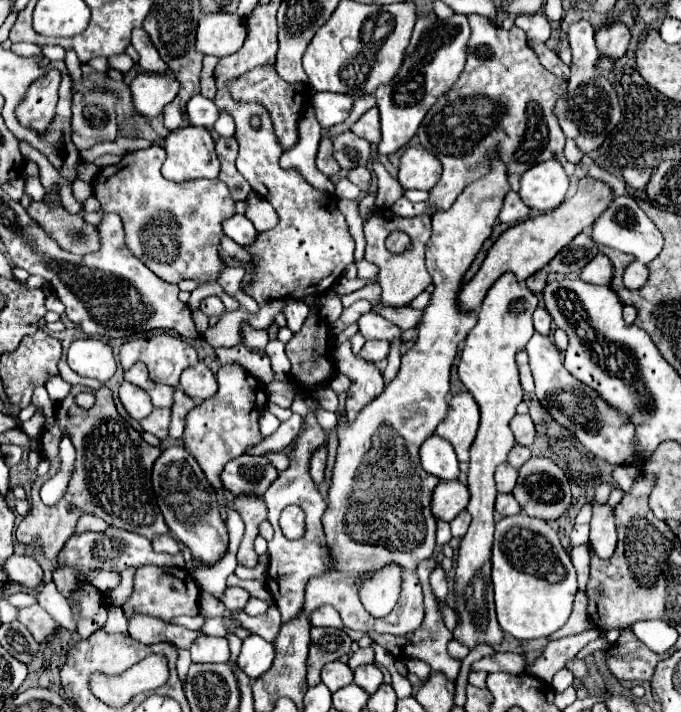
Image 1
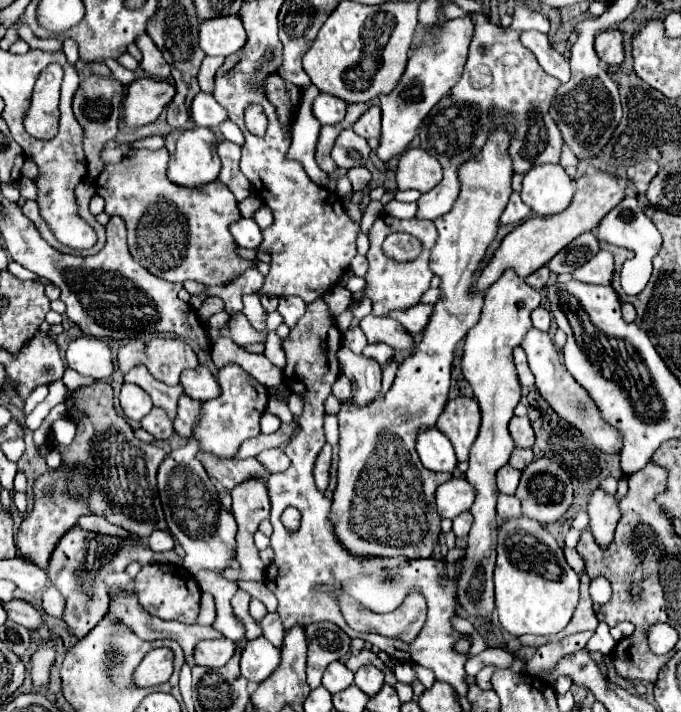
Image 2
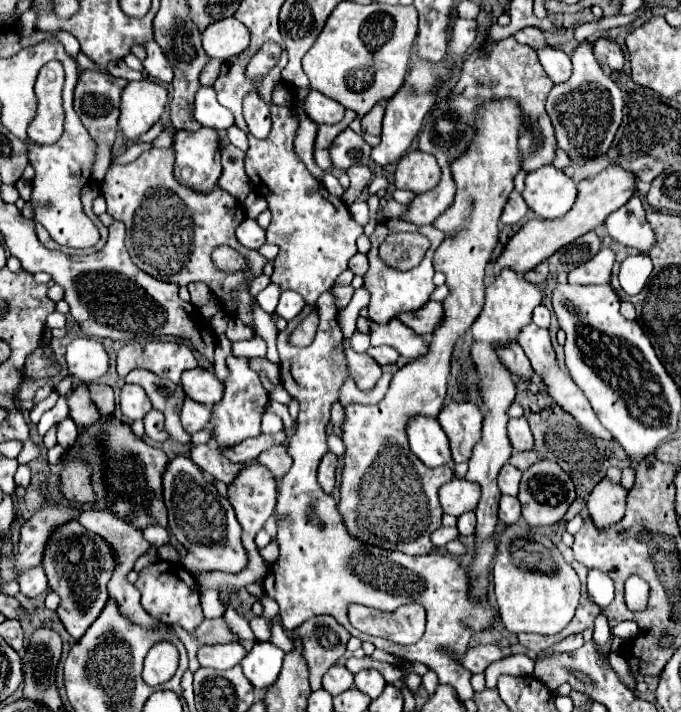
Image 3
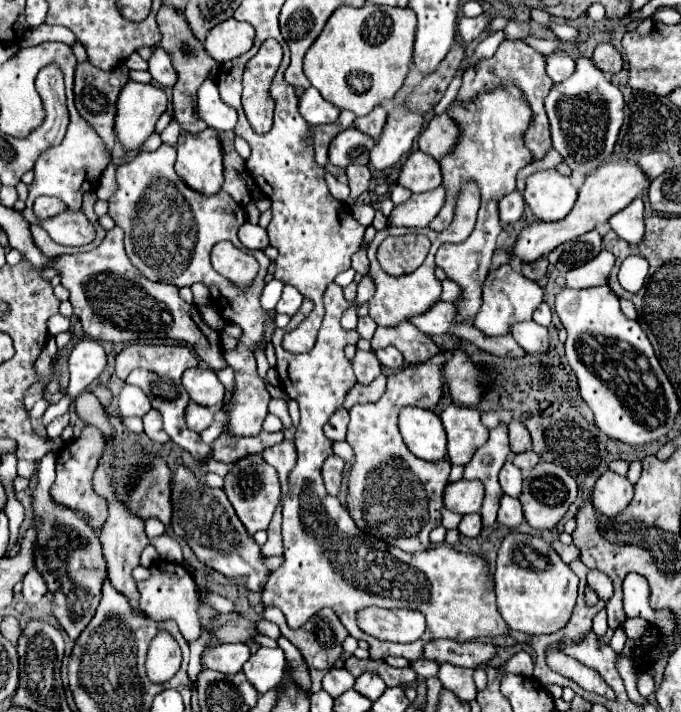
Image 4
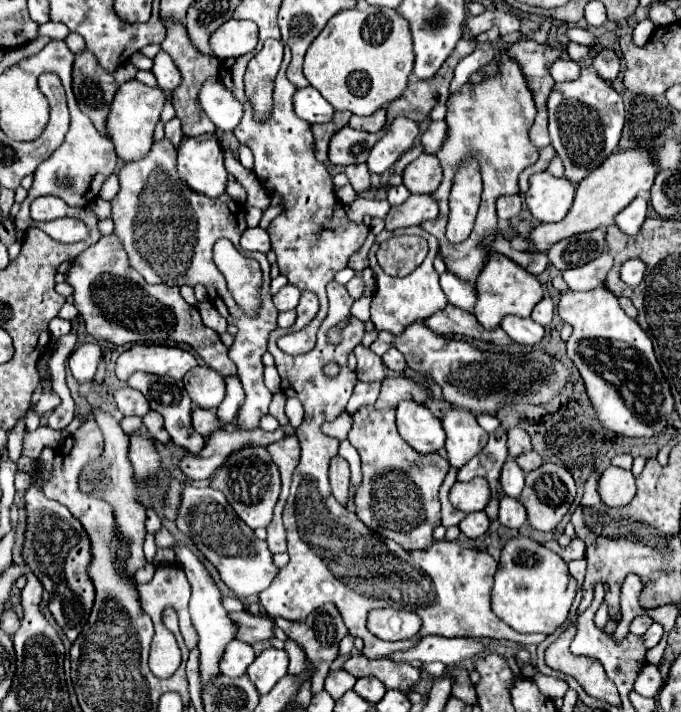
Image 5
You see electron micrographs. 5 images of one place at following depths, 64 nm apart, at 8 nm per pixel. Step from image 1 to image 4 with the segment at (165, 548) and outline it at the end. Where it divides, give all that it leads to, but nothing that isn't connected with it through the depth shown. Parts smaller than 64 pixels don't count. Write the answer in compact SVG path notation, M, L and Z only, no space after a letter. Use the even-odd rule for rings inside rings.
M148 518L146 520L146 534L148 534L150 540L160 536L160 534L164 534L164 524L160 524L158 518Z

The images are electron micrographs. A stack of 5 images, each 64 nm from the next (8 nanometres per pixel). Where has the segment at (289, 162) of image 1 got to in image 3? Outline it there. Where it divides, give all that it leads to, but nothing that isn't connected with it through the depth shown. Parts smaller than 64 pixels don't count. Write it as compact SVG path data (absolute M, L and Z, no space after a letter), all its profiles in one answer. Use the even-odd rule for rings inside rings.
M300 110L300 132L296 134L296 154L304 160L304 164L308 164L308 170L322 180L324 172L320 168L316 168L312 150L314 150L314 140L316 140L316 124L312 120L308 120L308 116L304 116L304 112Z

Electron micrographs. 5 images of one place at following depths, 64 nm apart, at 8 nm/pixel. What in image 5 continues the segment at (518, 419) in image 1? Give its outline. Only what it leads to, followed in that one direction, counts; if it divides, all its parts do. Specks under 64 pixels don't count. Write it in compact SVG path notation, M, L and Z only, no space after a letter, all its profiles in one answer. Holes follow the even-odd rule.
M512 428L508 430L508 454L510 456L520 456L524 452L530 452L532 444L530 444L530 436L522 430L522 428Z

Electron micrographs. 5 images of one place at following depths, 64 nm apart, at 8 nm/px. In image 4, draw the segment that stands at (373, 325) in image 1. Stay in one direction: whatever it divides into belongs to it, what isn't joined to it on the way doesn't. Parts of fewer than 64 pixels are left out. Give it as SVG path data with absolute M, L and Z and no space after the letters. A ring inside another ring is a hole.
M412 322L400 324L400 328L376 328L374 338L371 339L371 349L380 350L388 346L398 348L410 366L442 354L438 344L428 334L420 332Z

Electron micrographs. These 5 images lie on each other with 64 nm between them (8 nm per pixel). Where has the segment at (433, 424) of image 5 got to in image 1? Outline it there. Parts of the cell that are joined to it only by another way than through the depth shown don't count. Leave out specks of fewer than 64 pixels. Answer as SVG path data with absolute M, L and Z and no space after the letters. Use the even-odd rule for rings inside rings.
M432 434L422 442L420 460L422 460L422 468L428 474L440 476L442 480L456 480L460 474L452 444L448 444L448 440L440 438L438 434Z

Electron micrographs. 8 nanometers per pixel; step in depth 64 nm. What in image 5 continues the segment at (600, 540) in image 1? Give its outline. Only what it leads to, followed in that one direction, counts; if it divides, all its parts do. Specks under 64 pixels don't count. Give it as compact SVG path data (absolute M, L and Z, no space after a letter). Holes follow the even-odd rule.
M608 466L600 476L598 488L600 488L600 496L602 496L604 504L624 506L636 494L634 474L630 470L618 468L618 466Z

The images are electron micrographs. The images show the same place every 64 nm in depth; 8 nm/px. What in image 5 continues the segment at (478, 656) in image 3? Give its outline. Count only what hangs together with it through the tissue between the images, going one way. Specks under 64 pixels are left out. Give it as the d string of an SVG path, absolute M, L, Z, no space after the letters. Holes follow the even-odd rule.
M422 636L412 648L386 656L392 662L444 662L446 666L458 664L464 658L474 658L484 652L484 644L472 638L444 638Z

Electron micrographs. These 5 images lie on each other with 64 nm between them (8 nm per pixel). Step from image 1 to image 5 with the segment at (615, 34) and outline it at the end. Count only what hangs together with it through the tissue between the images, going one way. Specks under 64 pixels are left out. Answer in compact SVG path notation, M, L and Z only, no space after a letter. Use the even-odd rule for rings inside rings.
M602 50L600 54L594 56L592 66L596 68L600 78L604 78L606 82L612 82L620 70L620 58L614 54L614 50Z

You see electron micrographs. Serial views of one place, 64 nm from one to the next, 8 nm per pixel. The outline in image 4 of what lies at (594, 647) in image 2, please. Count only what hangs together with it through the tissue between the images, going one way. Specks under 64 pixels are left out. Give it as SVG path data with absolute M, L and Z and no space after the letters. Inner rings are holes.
M603 608L593 619L592 626L595 634L598 638L602 638L607 632L609 626L607 623L607 614L605 608Z

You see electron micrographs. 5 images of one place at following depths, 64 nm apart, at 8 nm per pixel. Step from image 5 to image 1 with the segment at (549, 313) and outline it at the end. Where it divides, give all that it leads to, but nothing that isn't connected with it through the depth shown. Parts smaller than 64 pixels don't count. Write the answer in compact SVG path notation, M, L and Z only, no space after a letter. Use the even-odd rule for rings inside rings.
M540 306L540 308L534 310L534 328L536 328L536 332L548 336L550 334L550 322L552 322L552 318L550 318L546 308Z

